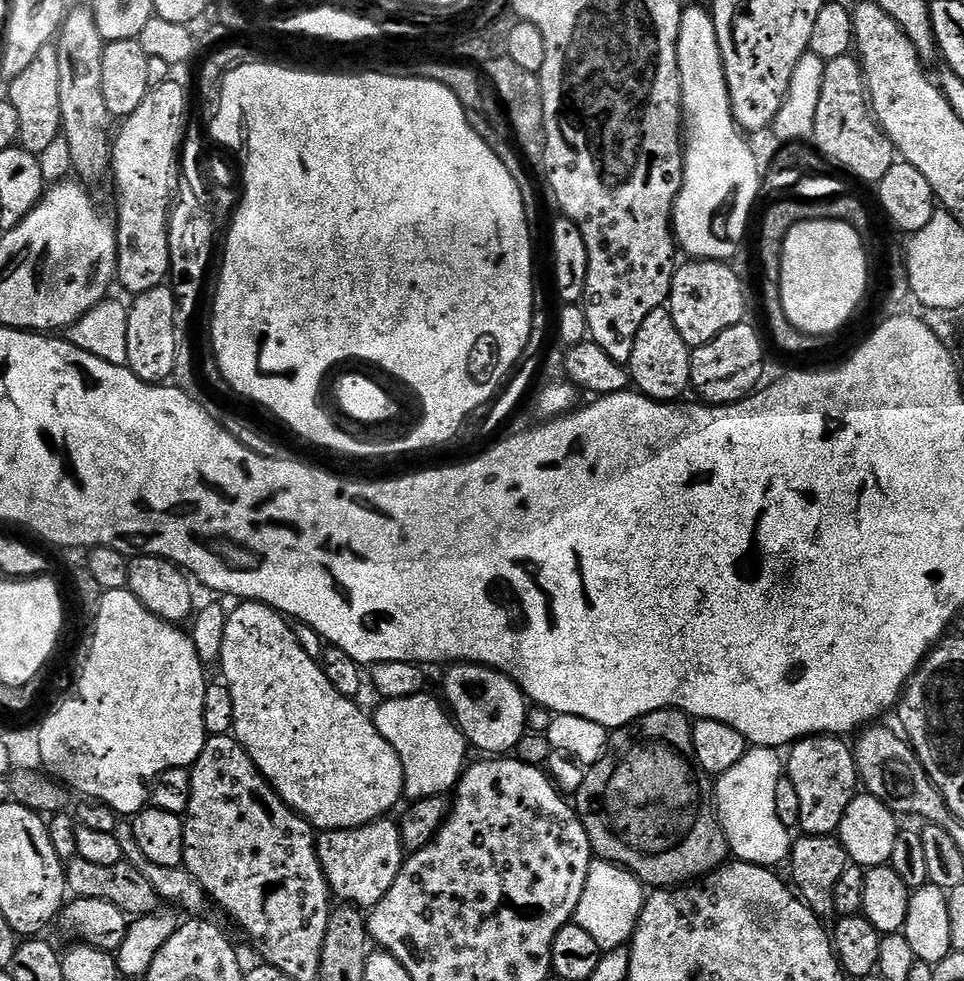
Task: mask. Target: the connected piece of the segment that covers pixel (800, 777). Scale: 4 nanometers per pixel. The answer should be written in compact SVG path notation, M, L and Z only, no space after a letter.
M807 736L791 745L786 756L786 779L794 782L794 790L798 794L800 815L799 831L805 836L831 836L839 833L842 814L846 814L846 806L858 795L858 773L856 757L853 749L844 745L839 736Z

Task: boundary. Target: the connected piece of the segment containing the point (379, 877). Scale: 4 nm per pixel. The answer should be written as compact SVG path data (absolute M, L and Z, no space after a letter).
M392 818L374 820L357 828L334 830L333 832L321 831L316 836L316 853L320 859L322 870L326 874L328 889L332 891L333 897L337 901L354 904L361 910L371 910L375 908L378 902L382 902L382 898L386 898L390 886L394 886L394 882L400 873L400 867L406 859L402 838L400 837L399 823Z

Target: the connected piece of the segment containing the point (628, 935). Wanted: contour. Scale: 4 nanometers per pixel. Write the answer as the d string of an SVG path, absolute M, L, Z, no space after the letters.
M593 859L586 874L582 898L576 907L574 923L582 926L586 934L591 934L601 950L625 947L636 933L636 923L644 909L645 899L645 885L640 883L633 872L629 872L627 868L619 868L609 860Z

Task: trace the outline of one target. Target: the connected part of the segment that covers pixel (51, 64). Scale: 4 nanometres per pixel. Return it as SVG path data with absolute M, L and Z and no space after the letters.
M55 43L42 46L38 50L34 62L22 70L7 85L6 99L13 104L18 114L19 147L28 152L39 154L47 150L62 133L60 119L62 118L62 105L60 104L60 75L58 75L58 50Z

